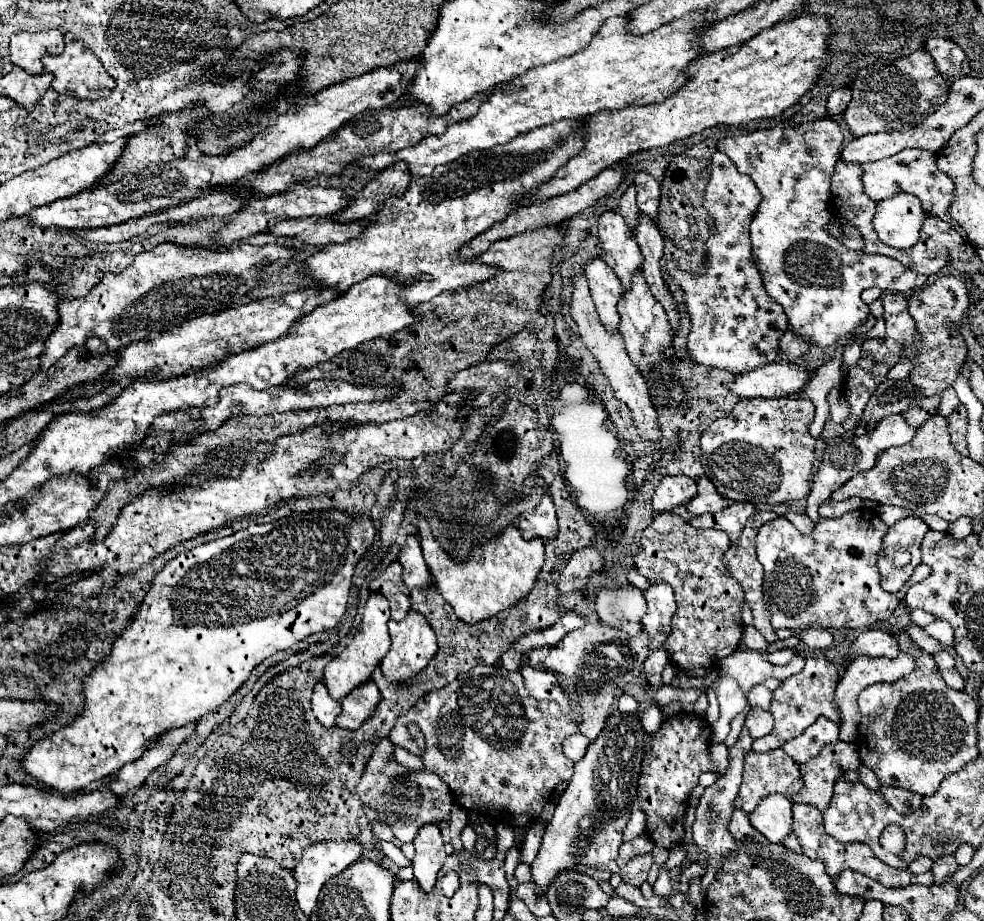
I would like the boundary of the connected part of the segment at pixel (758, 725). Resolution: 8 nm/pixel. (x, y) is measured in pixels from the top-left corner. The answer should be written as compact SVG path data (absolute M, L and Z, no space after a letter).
M750 708L748 714L746 714L746 722L744 724L748 726L750 736L756 740L756 738L766 736L770 732L774 720L772 720L772 714L770 712L760 710L760 708Z

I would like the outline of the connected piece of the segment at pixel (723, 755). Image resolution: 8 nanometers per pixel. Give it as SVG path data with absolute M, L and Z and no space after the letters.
M712 744L710 760L716 768L716 774L722 774L728 768L728 748L724 744Z

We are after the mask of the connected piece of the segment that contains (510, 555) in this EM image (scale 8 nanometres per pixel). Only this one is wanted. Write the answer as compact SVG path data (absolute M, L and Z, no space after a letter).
M418 518L418 534L422 542L424 560L434 576L436 586L440 588L444 600L454 608L456 616L468 624L496 616L498 612L516 604L518 598L524 598L532 590L538 572L544 564L542 540L524 540L520 530L512 524L496 536L488 536L484 544L474 544L470 554L464 556L464 560L456 560L442 548L438 538L432 534L430 522L426 518Z

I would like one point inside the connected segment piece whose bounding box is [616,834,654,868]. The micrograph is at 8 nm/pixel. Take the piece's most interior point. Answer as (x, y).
(642, 844)

